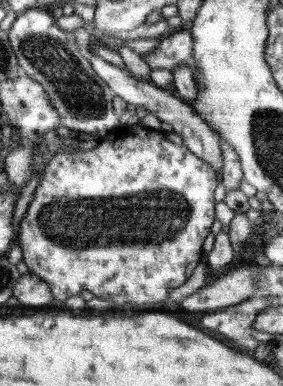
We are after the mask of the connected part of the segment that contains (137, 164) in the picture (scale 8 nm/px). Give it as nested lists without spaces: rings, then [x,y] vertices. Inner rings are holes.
[[[139,123],[133,126],[119,125],[114,127],[106,137],[100,139],[98,145],[91,150],[60,150],[49,157],[49,163],[40,177],[33,200],[29,203],[28,210],[20,223],[24,228],[18,231],[16,245],[19,245],[23,251],[22,261],[26,263],[29,271],[36,273],[47,282],[57,301],[65,301],[68,297],[80,295],[81,291],[91,291],[95,298],[107,300],[112,306],[116,303],[131,303],[139,310],[159,308],[168,299],[171,289],[183,285],[202,259],[203,241],[211,232],[211,225],[216,219],[216,201],[213,193],[218,183],[217,173],[212,169],[211,164],[189,151],[185,145],[175,144],[167,140],[163,133]]]

